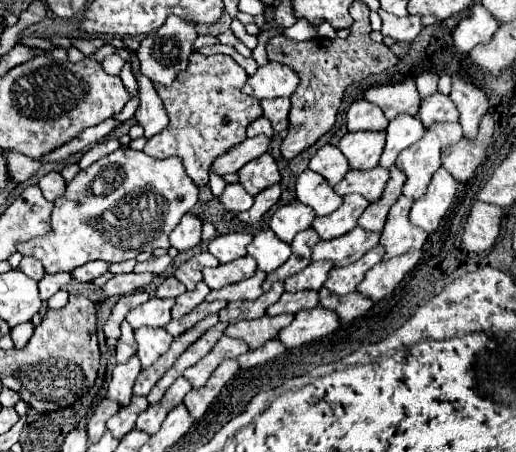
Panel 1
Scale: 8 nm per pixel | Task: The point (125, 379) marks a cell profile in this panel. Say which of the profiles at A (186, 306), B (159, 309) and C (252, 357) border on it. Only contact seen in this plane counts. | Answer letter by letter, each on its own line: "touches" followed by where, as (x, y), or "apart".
A: apart
B: apart
C: apart

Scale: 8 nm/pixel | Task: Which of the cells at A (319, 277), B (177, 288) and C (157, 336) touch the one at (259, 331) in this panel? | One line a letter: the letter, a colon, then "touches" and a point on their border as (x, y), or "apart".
A: apart
B: apart
C: apart

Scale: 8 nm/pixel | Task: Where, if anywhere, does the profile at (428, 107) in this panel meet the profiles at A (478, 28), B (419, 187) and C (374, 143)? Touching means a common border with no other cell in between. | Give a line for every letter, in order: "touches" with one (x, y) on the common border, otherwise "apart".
A: apart
B: touches (442, 121)
C: apart

